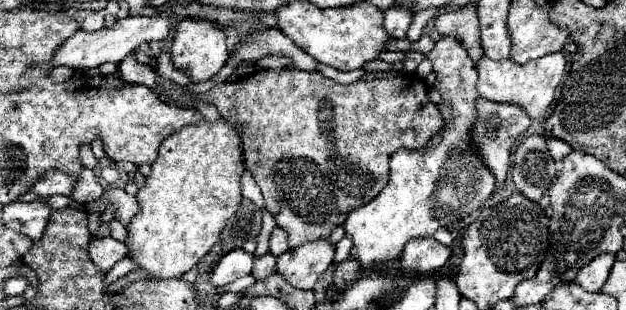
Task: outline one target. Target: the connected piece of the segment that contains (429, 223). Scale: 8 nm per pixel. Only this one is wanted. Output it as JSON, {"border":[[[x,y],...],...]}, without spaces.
{"border":[[[441,37],[433,51],[427,55],[437,75],[437,91],[443,103],[437,105],[443,119],[449,121],[449,129],[441,143],[435,147],[423,147],[419,151],[399,149],[391,155],[391,179],[385,189],[367,205],[349,213],[343,223],[345,235],[353,241],[351,259],[357,259],[363,269],[379,269],[389,261],[399,259],[405,243],[415,237],[431,237],[439,227],[465,219],[479,209],[493,193],[495,177],[477,159],[469,143],[471,121],[475,119],[475,89],[477,69],[465,47],[457,37]]]}

